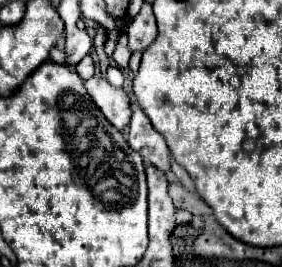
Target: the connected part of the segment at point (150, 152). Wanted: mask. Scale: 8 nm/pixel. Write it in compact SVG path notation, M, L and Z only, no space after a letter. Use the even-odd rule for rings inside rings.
M131 102L131 124L129 124L129 146L141 154L145 164L153 164L155 168L169 172L171 170L171 154L169 146L161 132L153 128L149 118L143 114L139 106Z

